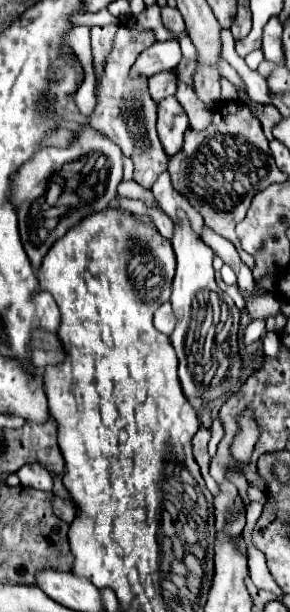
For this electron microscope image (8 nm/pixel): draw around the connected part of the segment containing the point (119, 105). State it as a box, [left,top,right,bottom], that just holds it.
[90,25,168,189]

